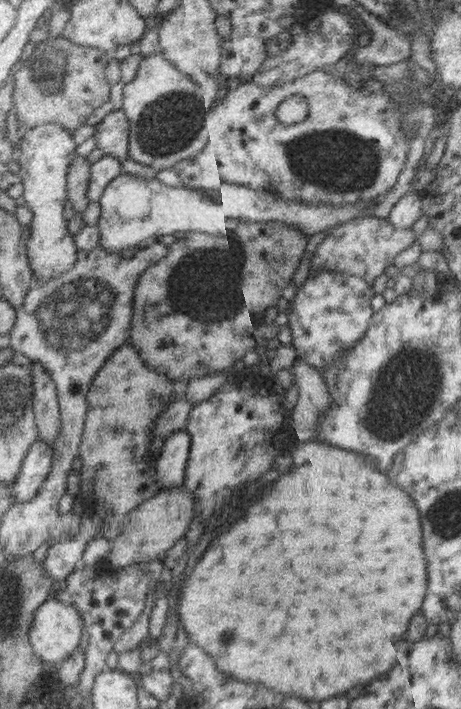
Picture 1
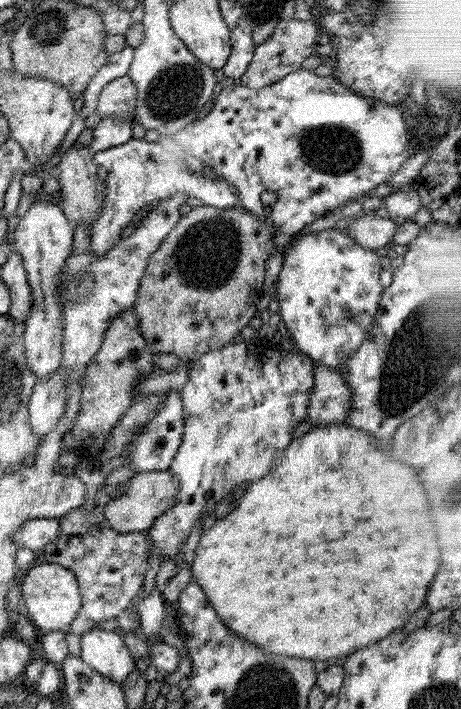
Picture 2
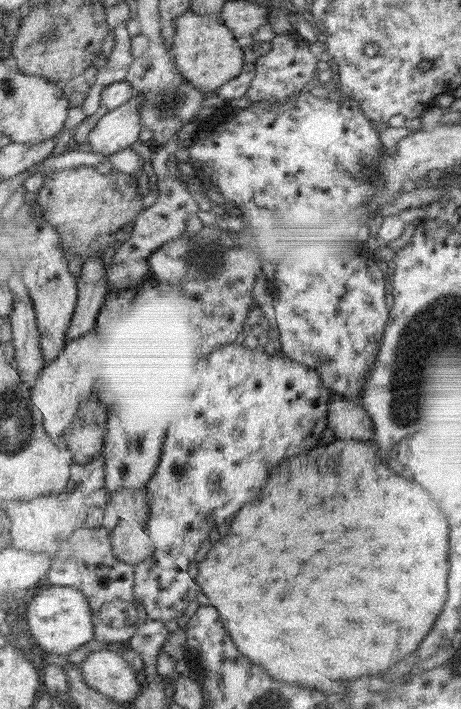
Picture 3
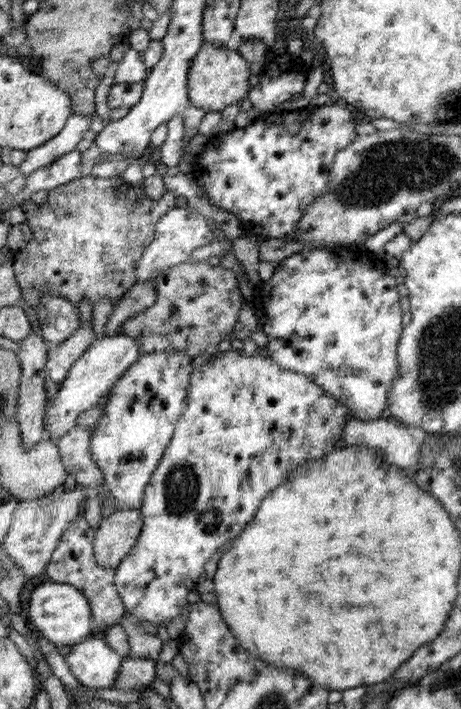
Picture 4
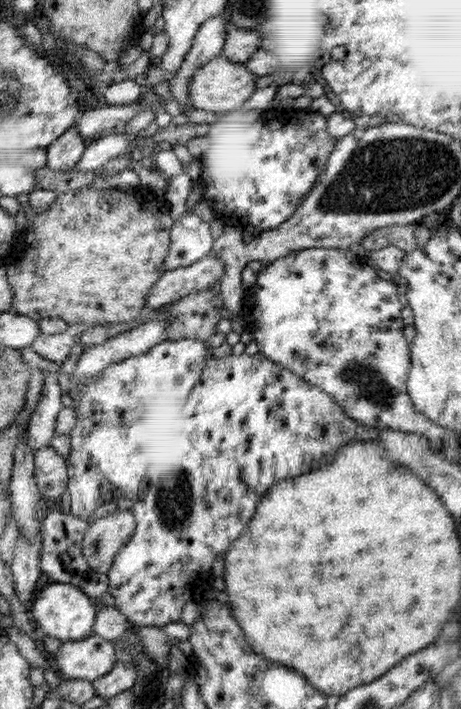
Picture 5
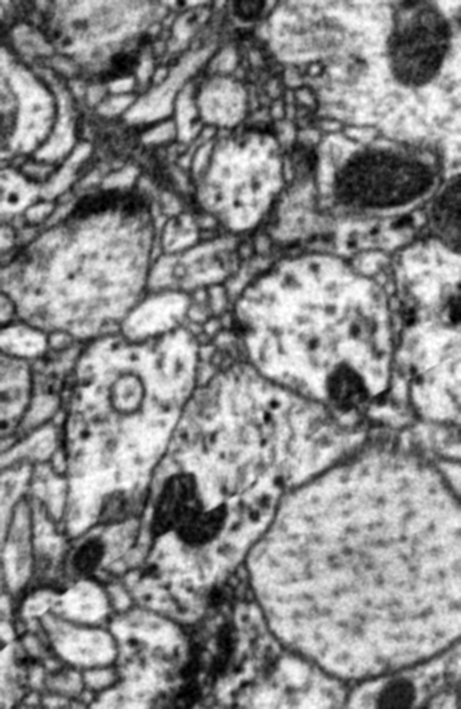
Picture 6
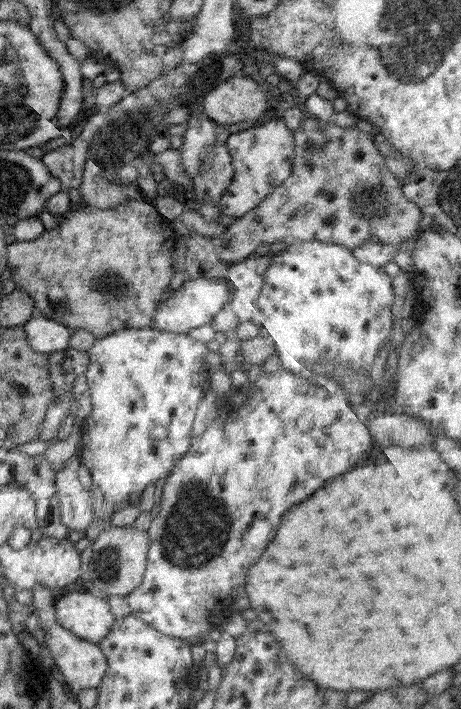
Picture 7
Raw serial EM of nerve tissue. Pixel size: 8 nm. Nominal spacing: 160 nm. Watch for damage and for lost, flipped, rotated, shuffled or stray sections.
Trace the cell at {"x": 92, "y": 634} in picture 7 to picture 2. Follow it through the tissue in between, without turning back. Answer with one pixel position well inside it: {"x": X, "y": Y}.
{"x": 52, "y": 596}

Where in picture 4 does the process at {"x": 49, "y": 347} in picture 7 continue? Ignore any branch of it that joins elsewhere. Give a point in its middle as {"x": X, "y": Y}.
{"x": 11, "y": 323}

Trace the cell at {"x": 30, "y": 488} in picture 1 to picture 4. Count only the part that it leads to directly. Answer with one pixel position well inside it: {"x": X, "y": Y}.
{"x": 103, "y": 364}

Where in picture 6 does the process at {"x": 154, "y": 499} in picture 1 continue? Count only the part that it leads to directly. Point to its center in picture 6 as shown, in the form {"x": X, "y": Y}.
{"x": 98, "y": 558}

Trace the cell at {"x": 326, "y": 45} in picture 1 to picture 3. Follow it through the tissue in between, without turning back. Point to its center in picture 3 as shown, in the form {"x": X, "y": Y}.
{"x": 289, "y": 68}

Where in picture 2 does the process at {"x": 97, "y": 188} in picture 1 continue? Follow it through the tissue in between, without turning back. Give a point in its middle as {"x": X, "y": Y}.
{"x": 112, "y": 131}

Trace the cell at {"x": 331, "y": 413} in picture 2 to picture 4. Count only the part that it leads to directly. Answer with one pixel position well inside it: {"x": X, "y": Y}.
{"x": 403, "y": 451}

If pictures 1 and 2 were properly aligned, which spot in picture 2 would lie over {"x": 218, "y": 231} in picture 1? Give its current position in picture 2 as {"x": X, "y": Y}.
{"x": 214, "y": 200}

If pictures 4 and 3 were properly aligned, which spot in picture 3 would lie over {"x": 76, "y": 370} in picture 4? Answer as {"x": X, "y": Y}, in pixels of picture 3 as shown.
{"x": 73, "y": 353}

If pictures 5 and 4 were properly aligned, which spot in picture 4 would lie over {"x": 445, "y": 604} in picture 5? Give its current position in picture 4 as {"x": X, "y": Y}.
{"x": 457, "y": 599}

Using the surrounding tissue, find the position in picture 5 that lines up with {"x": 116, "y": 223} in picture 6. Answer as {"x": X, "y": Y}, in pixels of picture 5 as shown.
{"x": 131, "y": 221}

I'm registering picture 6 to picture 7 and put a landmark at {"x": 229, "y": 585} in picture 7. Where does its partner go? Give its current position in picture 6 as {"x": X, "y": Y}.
{"x": 235, "y": 569}

